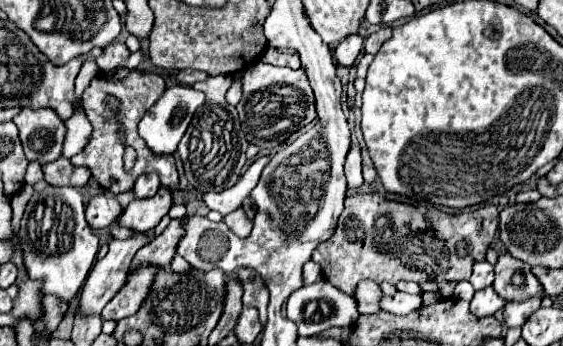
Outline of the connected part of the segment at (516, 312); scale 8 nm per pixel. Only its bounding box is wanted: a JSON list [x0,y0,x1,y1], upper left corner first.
[503,293,541,327]

